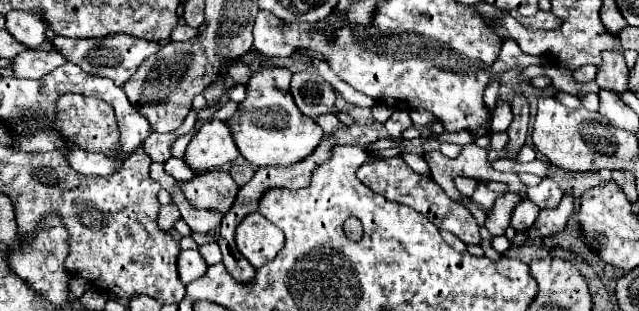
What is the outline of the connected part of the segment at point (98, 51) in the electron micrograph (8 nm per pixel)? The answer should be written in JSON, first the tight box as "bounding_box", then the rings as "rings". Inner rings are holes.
{"bounding_box":[55,35,161,87],"rings":[[[57,35],[55,47],[59,49],[59,53],[63,53],[67,57],[67,61],[79,65],[85,73],[97,75],[97,77],[107,77],[119,87],[123,87],[135,75],[139,65],[149,55],[155,55],[161,49],[161,45],[155,41],[147,41],[147,39],[139,39],[139,37],[131,37],[131,35],[111,35],[111,37],[103,37],[103,39],[69,39],[69,37]]]}

